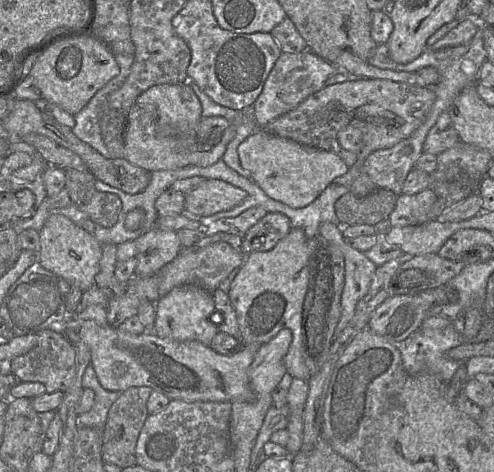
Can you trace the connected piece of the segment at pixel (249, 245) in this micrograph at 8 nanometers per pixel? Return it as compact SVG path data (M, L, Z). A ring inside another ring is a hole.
M267 213L244 235L240 251L245 255L273 249L292 229L289 218L281 213Z

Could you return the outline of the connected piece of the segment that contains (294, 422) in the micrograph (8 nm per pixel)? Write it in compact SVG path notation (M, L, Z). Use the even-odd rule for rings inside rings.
M293 378L288 390L287 407L289 408L289 420L286 430L289 433L289 441L286 445L288 456L301 451L304 427L304 410L308 397L308 382L299 378Z

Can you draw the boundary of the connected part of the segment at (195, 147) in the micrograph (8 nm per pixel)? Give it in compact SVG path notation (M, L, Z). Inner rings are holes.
M134 105L128 113L124 135L124 159L146 171L162 171L188 165L210 166L221 160L235 135L235 125L224 117L200 120L194 132L180 133L172 126L160 124L152 106Z

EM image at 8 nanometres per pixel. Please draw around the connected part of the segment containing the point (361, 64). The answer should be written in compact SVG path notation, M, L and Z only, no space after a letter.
M350 50L342 51L331 64L338 69L338 72L348 75L348 80L351 81L359 79L391 80L427 87L417 73L382 69L372 66L368 61L363 61Z

